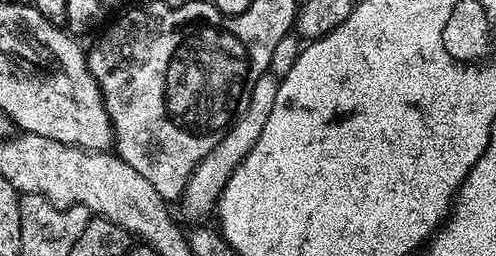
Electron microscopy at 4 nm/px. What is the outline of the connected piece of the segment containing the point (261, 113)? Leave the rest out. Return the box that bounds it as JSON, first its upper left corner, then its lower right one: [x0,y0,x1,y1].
[182,72,280,223]

